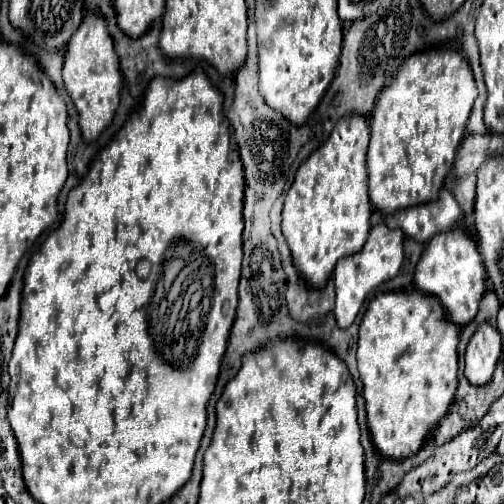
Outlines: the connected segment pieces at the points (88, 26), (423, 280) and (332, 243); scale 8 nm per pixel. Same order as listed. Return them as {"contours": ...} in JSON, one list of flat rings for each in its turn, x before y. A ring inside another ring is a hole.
{"contours":[[[87,10,79,30,67,44,65,50,65,66,63,66,63,80,67,94,71,96,77,112,79,112,79,126,83,130,83,140,95,140,113,120,113,114,119,106,119,92,121,92,121,72,119,72,119,58,113,48,113,38,105,26,105,18,97,14,97,10]],[[455,226,447,232,433,236,415,268,415,284,425,294,435,294,441,300,441,304,449,312,451,322,455,322,457,326,465,326,467,322,471,322,477,314,477,306,487,284,483,258,471,232,465,232,463,226]],[[353,114,341,118,329,138,319,146,297,170,293,186,287,192,283,204,283,236,287,238,293,266,311,282,311,286,325,286,327,278,333,272,333,266,339,258,357,254,365,244,369,234,369,220,371,220,371,202,369,202,369,188,367,188,367,170,365,170,365,152,369,144,369,124,365,130,365,118,353,118]]]}

